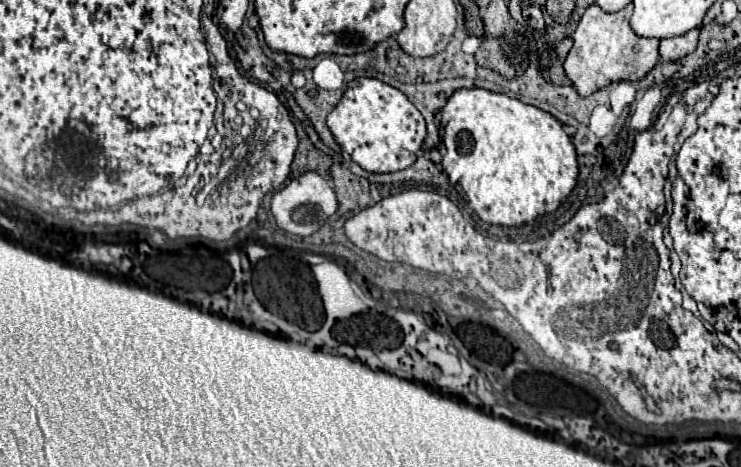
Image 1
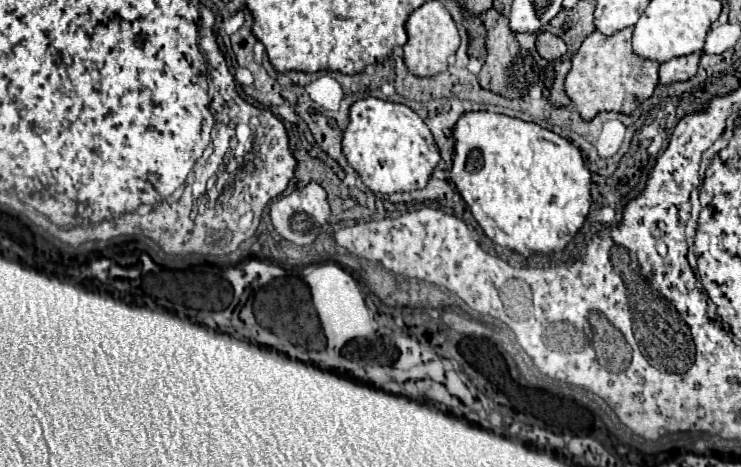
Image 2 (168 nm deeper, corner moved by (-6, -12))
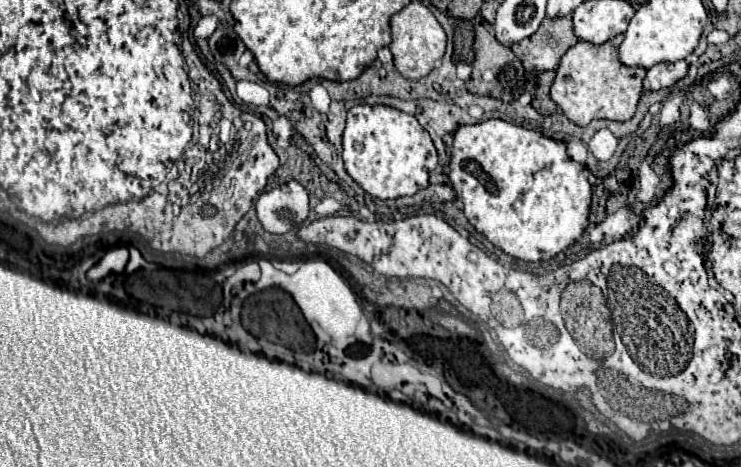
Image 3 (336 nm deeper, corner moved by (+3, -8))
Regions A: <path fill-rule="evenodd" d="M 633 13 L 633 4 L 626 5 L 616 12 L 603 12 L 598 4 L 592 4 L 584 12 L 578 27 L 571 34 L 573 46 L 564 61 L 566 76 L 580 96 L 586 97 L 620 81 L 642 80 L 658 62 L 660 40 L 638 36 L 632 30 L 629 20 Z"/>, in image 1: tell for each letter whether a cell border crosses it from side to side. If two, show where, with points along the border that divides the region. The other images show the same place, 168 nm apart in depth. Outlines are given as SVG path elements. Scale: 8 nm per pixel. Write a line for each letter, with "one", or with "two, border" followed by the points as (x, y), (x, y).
A: one

